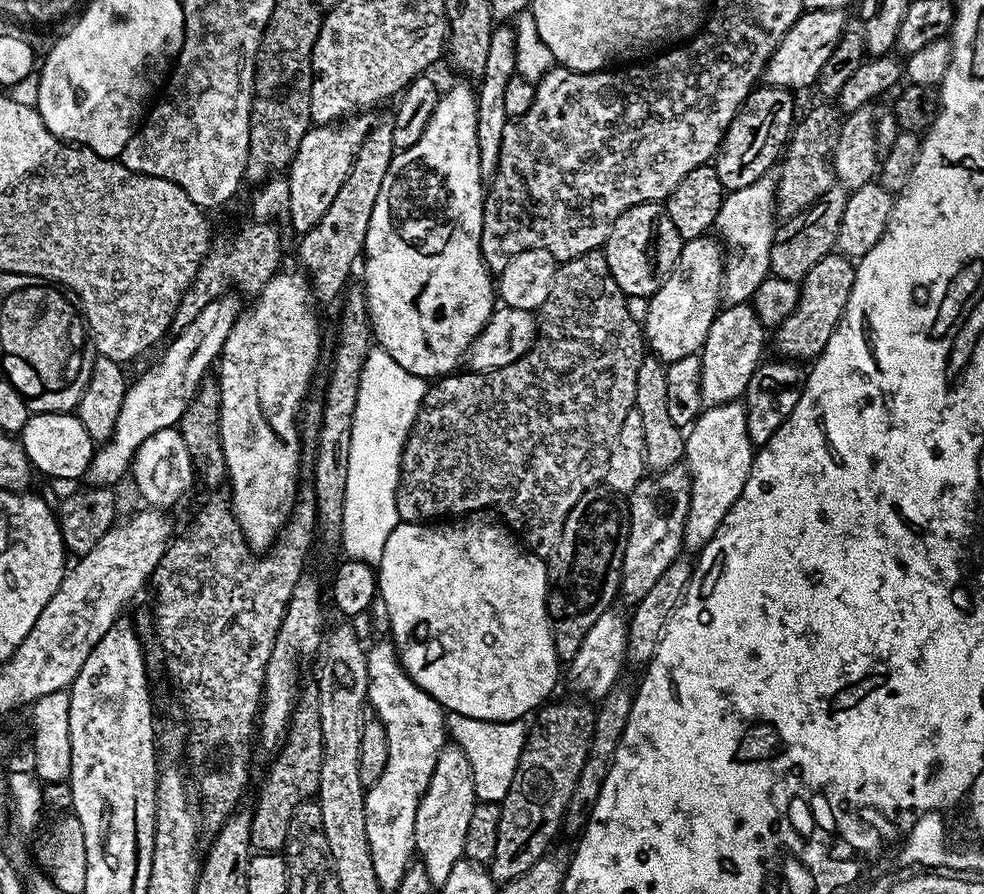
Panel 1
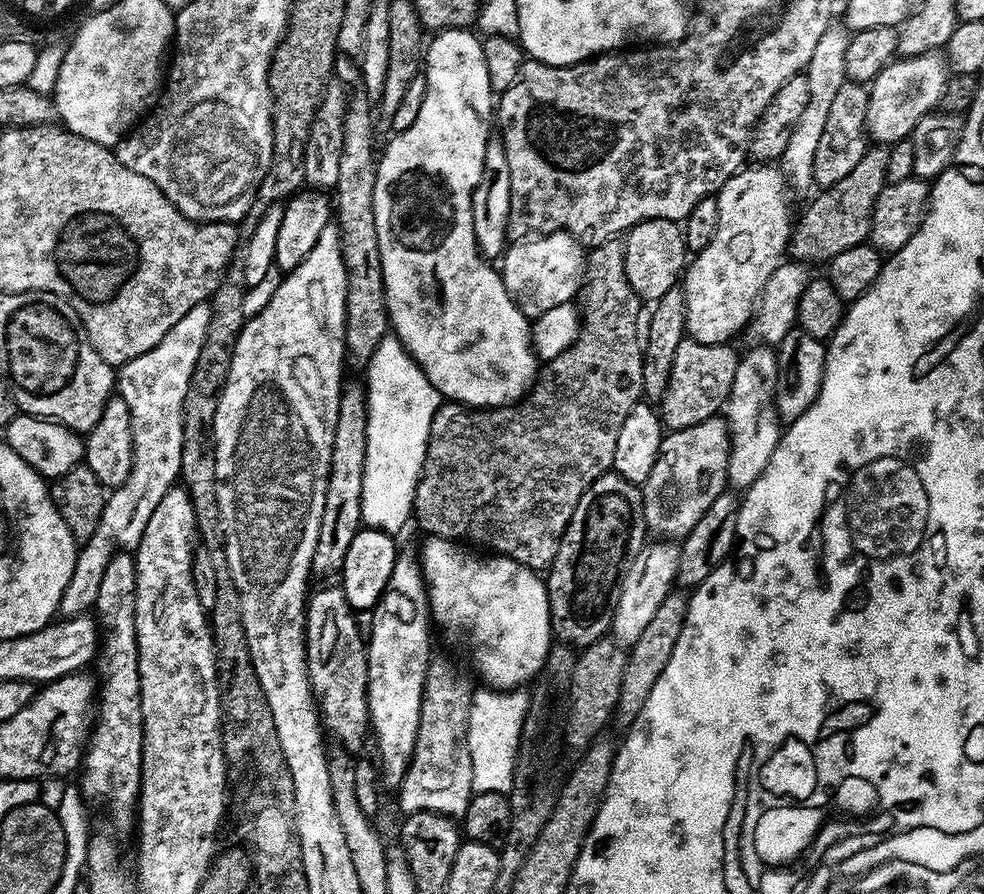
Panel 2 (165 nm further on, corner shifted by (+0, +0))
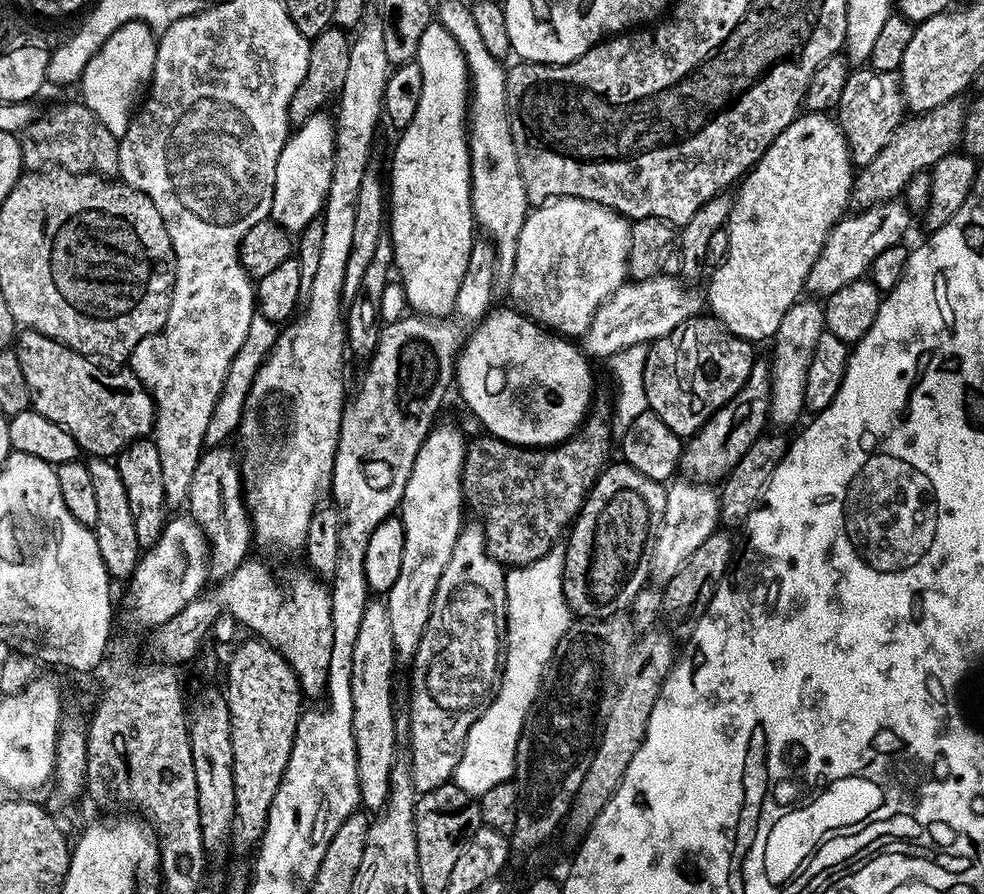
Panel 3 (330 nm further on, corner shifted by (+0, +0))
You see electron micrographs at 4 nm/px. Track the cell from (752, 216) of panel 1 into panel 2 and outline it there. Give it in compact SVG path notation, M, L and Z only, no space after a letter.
M833 23L822 34L814 55L806 69L808 85L810 86L810 102L806 104L806 111L790 134L790 142L786 142L786 150L782 157L782 168L790 181L791 187L813 187L812 171L814 170L814 154L818 154L818 146L822 142L822 130L826 130L826 118L830 115L830 105L846 82L846 46L848 45L849 29L843 23Z

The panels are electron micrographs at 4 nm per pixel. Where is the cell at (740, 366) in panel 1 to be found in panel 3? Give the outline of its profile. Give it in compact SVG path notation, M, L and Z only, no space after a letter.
M899 199L876 204L873 208L865 208L855 214L857 216L845 215L830 229L820 257L814 262L814 266L810 266L807 283L821 284L825 297L834 294L834 290L842 290L842 286L861 279L871 269L874 258L878 258L882 250L901 243L908 232L910 213Z

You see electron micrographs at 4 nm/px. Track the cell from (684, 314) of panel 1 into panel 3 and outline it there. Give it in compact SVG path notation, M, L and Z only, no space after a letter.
M805 111L774 138L760 161L743 177L740 193L735 193L726 225L730 238L728 259L713 271L712 281L711 276L707 281L707 307L712 307L711 315L728 331L749 342L775 337L786 310L801 299L810 266L820 257L828 232L849 211L853 179L854 165L844 132L829 113Z

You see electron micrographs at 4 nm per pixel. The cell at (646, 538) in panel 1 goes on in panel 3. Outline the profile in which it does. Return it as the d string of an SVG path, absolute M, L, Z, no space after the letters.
M757 359L752 366L752 373L748 381L705 422L683 445L680 453L679 471L687 479L698 483L711 485L713 482L723 481L730 474L730 470L750 450L753 442L765 431L764 423L769 423L768 399L772 396L772 370L767 359Z

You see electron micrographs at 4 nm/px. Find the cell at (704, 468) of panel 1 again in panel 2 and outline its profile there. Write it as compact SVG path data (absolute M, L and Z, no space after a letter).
M752 346L749 352L739 357L734 370L734 386L730 386L728 403L722 409L722 415L728 422L728 435L732 441L728 451L728 482L733 489L747 490L753 482L766 470L770 462L770 454L778 446L782 435L782 421L776 414L776 394L780 382L780 362L777 353L768 346Z

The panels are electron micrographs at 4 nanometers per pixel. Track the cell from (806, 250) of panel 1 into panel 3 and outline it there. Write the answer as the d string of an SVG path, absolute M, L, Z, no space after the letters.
M957 98L942 102L942 106L934 106L934 110L909 115L894 130L890 142L882 146L881 152L855 173L851 203L863 210L895 200L903 193L910 178L914 178L914 174L929 171L939 160L957 151L960 148L968 106L967 99Z

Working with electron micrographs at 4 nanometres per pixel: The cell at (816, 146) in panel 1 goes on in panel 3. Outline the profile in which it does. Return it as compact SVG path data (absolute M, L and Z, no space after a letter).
M860 66L849 71L840 99L838 123L848 143L853 165L869 164L881 152L882 146L890 142L894 130L905 119L906 105L897 73L876 72L871 66Z

